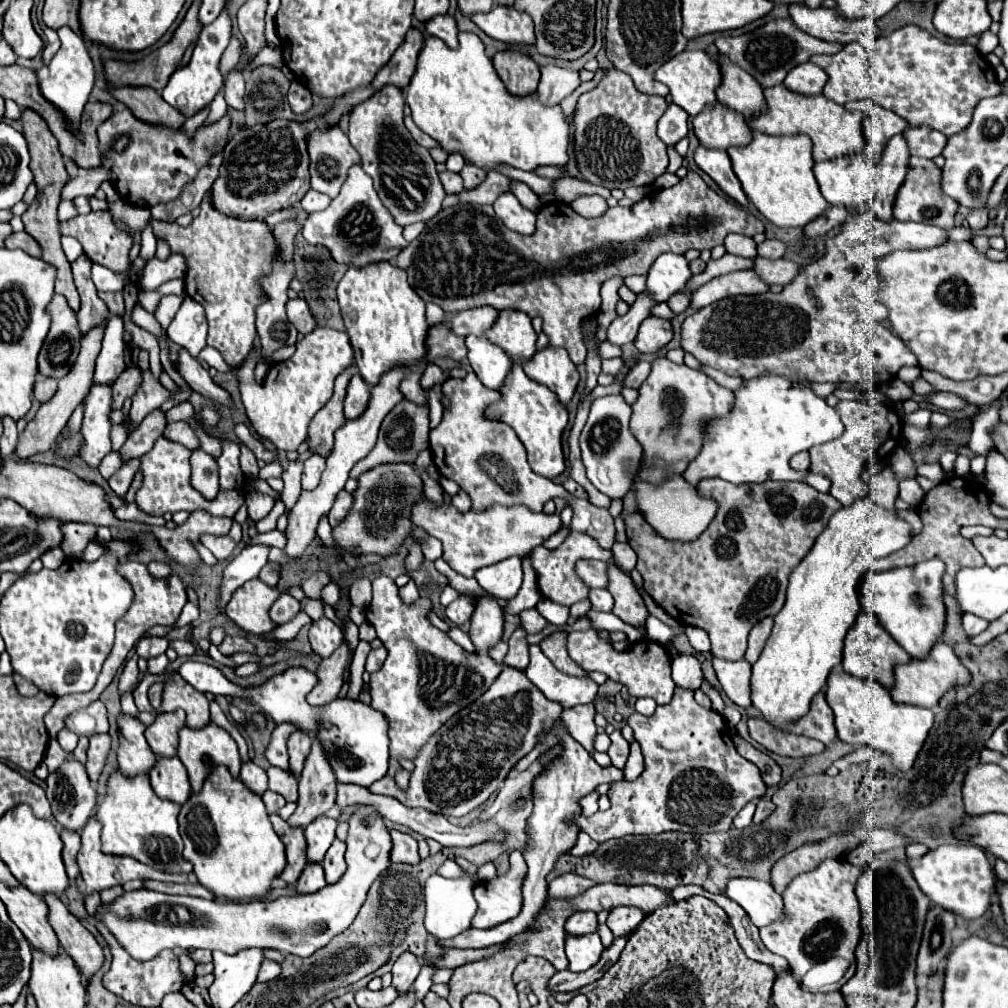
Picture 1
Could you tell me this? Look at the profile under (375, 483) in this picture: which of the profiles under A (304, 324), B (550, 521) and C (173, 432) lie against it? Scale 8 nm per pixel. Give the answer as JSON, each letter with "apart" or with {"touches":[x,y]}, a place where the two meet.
{"A":"apart","B":{"touches":[412,509]},"C":"apart"}

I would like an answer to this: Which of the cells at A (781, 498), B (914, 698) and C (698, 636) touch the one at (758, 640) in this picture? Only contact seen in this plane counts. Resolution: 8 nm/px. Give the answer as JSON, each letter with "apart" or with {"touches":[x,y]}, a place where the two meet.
{"A":{"touches":[750,631]},"B":"apart","C":"apart"}

